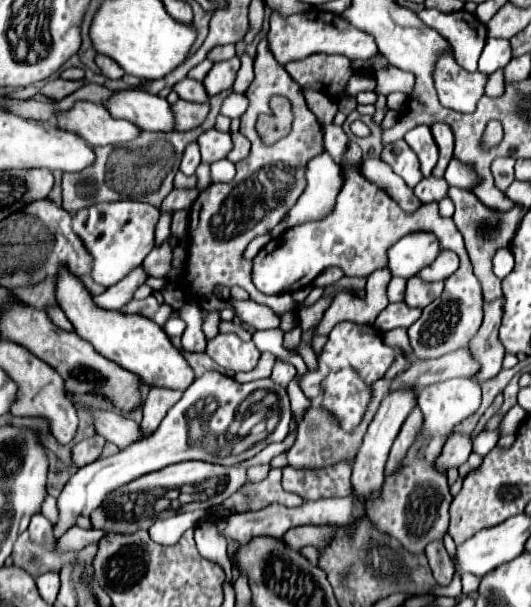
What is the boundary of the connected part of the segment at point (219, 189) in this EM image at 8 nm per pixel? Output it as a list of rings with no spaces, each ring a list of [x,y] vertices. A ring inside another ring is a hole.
[[[263,39],[257,45],[257,57],[255,57],[255,79],[249,85],[245,97],[249,99],[249,107],[241,117],[239,131],[251,141],[251,151],[245,159],[237,161],[237,173],[231,179],[231,183],[211,183],[205,191],[199,193],[195,203],[189,209],[189,251],[187,251],[187,275],[183,281],[183,287],[189,295],[189,299],[199,299],[213,291],[215,285],[233,287],[239,285],[245,291],[249,291],[251,299],[271,307],[277,315],[293,311],[296,302],[291,299],[289,293],[283,295],[263,295],[251,285],[251,263],[243,259],[243,251],[247,243],[257,235],[267,235],[271,229],[287,215],[287,211],[293,207],[293,171],[305,171],[307,163],[317,157],[317,153],[323,153],[323,127],[315,119],[315,115],[307,109],[305,97],[301,87],[285,73],[283,65],[275,61],[275,57],[269,53],[267,39]],[[273,95],[285,95],[289,97],[293,105],[293,129],[287,137],[277,141],[275,145],[267,147],[261,143],[255,121],[261,113],[271,115],[269,99]]]

